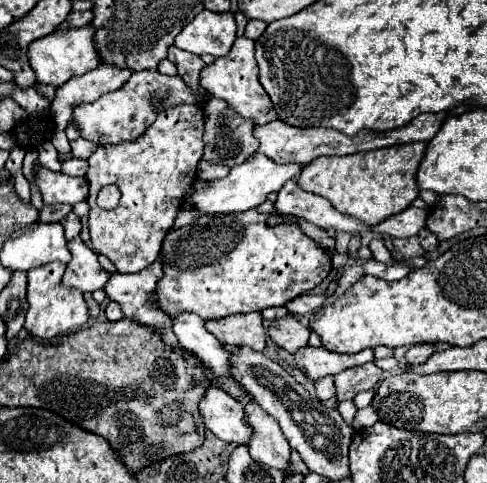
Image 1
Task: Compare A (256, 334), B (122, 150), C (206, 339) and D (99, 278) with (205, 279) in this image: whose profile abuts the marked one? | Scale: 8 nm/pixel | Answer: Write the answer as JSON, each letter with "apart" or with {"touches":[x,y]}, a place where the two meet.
{"A":{"touches":[232,314]},"B":{"touches":[163,240]},"C":{"touches":[189,311]},"D":"apart"}

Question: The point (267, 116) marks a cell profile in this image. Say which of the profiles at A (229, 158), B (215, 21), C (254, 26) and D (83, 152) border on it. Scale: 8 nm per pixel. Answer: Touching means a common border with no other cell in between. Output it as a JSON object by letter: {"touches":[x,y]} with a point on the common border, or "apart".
{"A":{"touches":[234,109]},"B":{"touches":[229,50]},"C":{"touches":[249,37]},"D":"apart"}

